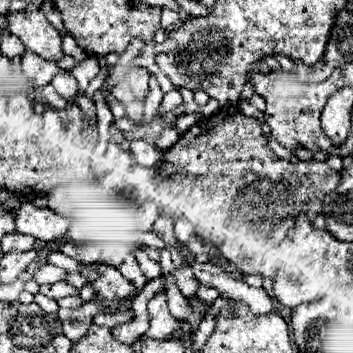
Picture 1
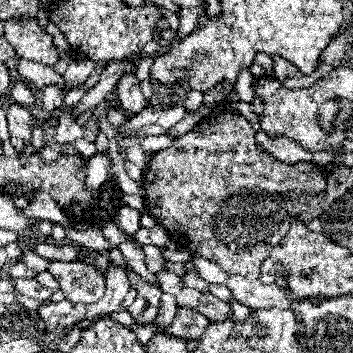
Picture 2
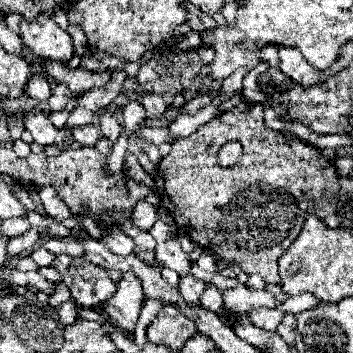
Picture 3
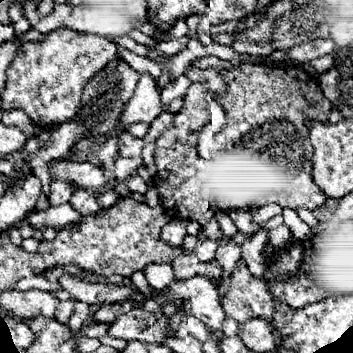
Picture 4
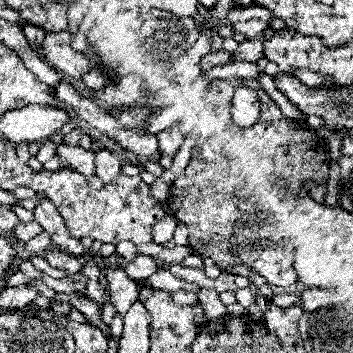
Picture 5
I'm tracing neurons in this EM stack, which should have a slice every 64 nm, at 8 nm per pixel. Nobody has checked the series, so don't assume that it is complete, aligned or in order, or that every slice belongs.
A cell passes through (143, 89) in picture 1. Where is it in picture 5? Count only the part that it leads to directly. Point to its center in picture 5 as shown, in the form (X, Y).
(170, 141)

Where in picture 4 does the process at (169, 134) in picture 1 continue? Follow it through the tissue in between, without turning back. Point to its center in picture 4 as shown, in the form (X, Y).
(124, 167)

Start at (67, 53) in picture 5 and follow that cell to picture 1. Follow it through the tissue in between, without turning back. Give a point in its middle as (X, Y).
(40, 37)

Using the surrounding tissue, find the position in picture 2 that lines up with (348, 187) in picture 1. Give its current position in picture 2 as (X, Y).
(340, 194)

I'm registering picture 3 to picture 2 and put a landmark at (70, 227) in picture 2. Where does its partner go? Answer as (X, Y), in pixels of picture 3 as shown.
(83, 223)

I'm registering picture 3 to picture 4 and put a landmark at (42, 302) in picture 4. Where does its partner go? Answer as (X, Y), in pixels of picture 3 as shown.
(2, 202)

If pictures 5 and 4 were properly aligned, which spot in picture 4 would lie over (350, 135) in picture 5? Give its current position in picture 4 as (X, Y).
(319, 48)

